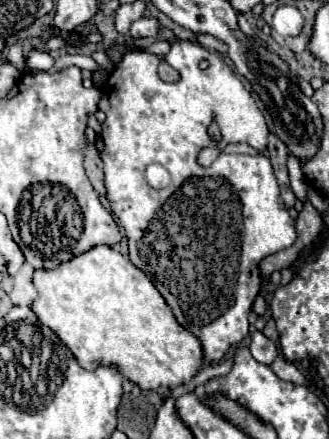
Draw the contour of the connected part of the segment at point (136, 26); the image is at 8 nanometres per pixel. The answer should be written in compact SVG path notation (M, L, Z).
M141 16L137 22L133 22L133 26L131 26L131 32L129 32L129 34L131 34L133 38L157 36L159 28L161 28L161 22L159 22L157 18L153 18L153 16Z

